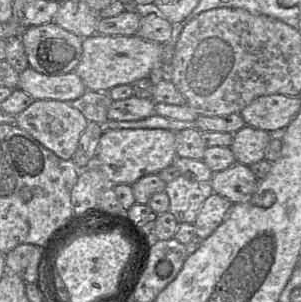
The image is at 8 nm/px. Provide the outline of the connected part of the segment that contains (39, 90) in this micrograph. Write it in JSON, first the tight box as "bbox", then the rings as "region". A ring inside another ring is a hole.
{"bbox":[18,66,87,102],"region":[[[30,66],[20,72],[18,88],[35,100],[51,99],[64,102],[76,100],[87,91],[75,71],[49,76],[37,72]]]}

